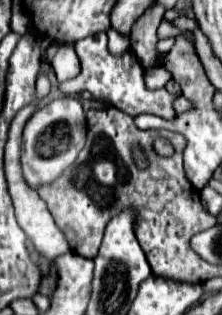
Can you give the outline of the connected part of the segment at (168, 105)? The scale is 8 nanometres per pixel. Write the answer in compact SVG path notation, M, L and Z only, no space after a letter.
M96 33L92 37L80 39L80 41L76 41L74 47L76 47L76 55L80 59L82 71L80 71L78 77L60 83L60 89L62 89L64 95L76 95L82 89L86 89L86 91L92 93L92 97L96 101L112 103L116 109L126 111L132 117L136 117L140 113L154 113L154 115L164 117L164 119L174 119L176 117L176 111L174 111L176 95L168 93L166 89L156 89L156 91L146 89L144 67L140 65L140 61L136 59L136 53L132 49L126 49L118 57L112 55L106 49L106 33Z

